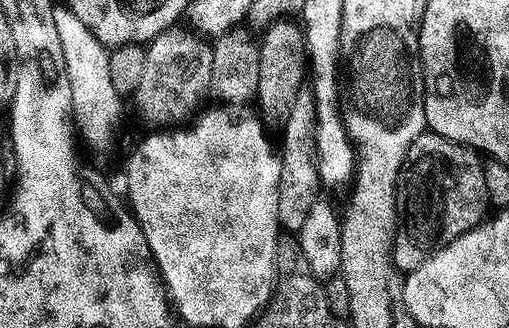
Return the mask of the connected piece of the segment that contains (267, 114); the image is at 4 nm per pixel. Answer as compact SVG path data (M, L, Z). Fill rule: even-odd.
M280 19L272 21L262 30L259 47L259 101L258 112L267 123L286 121L293 107L293 99L304 88L309 73L307 64L307 41L303 38L303 27L298 20ZM263 112L263 113L262 113Z

